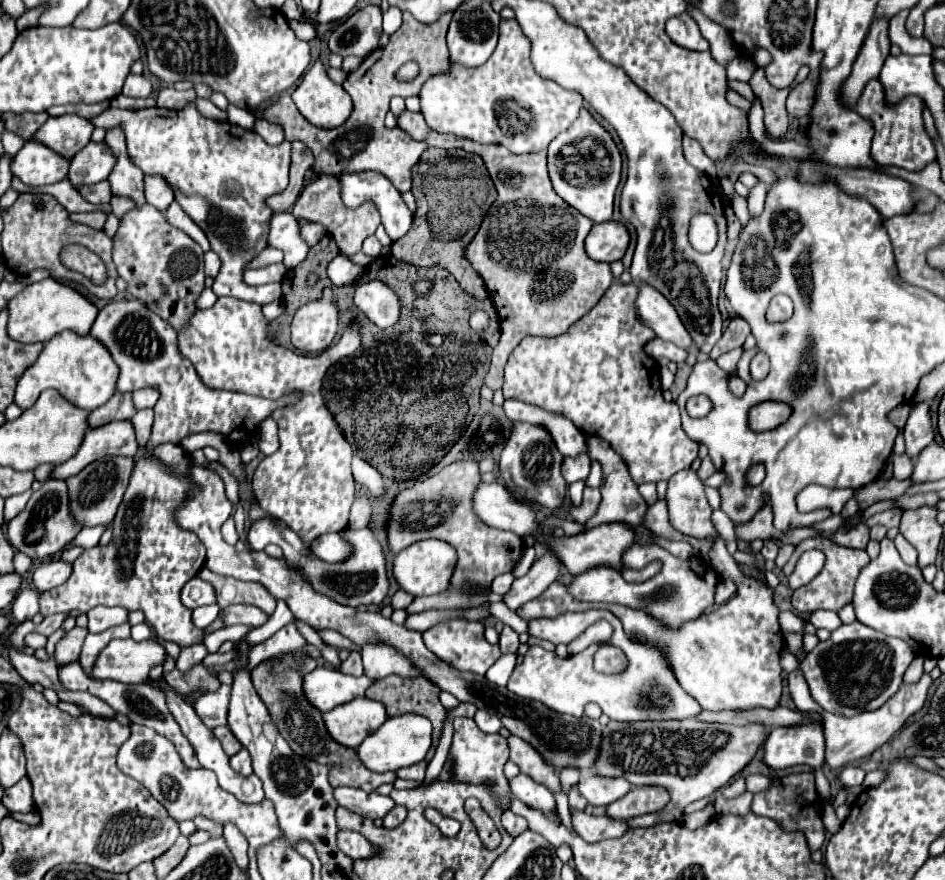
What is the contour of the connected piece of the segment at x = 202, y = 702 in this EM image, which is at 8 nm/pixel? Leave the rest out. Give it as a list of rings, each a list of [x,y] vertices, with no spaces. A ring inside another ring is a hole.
[[[221,684],[217,692],[205,692],[199,696],[199,700],[193,704],[199,718],[209,726],[227,726],[227,708],[231,698],[231,686]]]

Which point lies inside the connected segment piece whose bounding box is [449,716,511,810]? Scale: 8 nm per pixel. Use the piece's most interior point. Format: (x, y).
(478, 757)

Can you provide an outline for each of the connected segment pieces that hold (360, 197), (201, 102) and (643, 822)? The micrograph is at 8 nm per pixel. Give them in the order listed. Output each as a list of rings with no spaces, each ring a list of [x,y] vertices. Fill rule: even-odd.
[[[355,172],[339,176],[343,202],[349,208],[359,206],[365,200],[373,200],[381,214],[381,224],[387,228],[391,240],[399,240],[411,228],[413,214],[401,200],[399,190],[379,172]]]
[[[197,98],[197,100],[195,100],[195,106],[197,106],[197,110],[199,110],[203,116],[207,116],[207,118],[227,120],[227,112],[219,110],[219,108],[217,108],[215,104],[211,104],[207,98]]]
[[[695,718],[691,720],[663,720],[663,722],[615,722],[611,720],[603,728],[593,772],[599,776],[617,778],[623,776],[632,785],[663,786],[671,800],[657,814],[647,814],[631,820],[631,828],[649,828],[659,822],[679,822],[683,808],[699,798],[711,796],[723,788],[741,768],[749,764],[755,752],[763,744],[767,730],[759,724],[749,728],[729,724],[707,724]]]

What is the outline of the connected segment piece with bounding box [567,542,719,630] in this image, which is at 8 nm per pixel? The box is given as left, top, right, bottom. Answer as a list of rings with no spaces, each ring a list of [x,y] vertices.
[[[641,542],[631,544],[621,556],[621,564],[625,568],[643,568],[651,560],[663,560],[663,568],[657,576],[641,584],[625,582],[617,568],[601,564],[601,566],[593,566],[577,574],[573,582],[567,586],[567,592],[575,596],[577,600],[611,602],[611,604],[621,604],[633,610],[641,610],[659,622],[667,622],[669,630],[681,628],[687,620],[697,620],[707,608],[713,606],[713,596],[715,596],[715,588],[719,582],[719,574],[707,564],[705,558],[691,556],[687,560],[681,560],[681,558],[671,556],[671,552],[667,552],[665,548],[657,544],[641,544]]]

